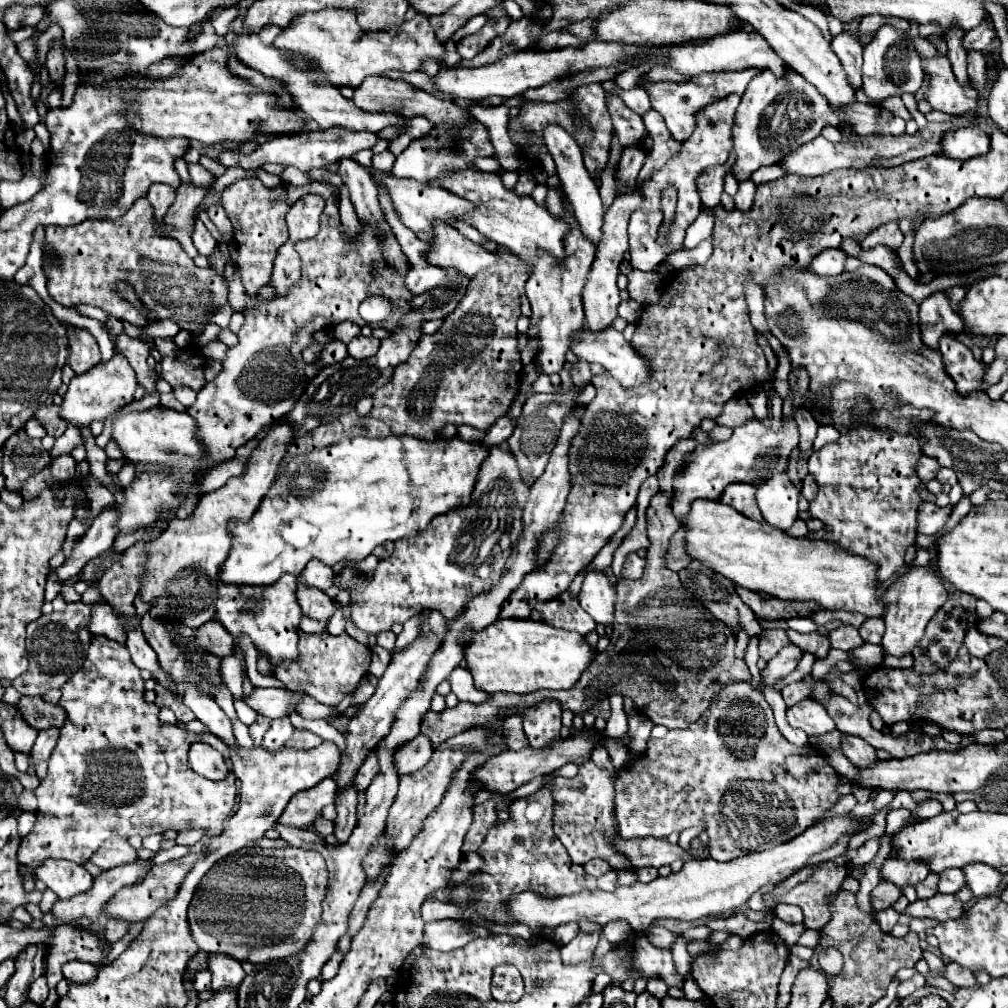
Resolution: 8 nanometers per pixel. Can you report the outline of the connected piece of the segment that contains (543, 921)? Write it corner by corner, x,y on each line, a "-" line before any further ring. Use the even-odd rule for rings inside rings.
836,815
826,821
820,821
818,825
808,827
802,835
794,837
788,843
776,845
772,849
754,851
748,855
742,855
732,861
688,861
682,871
670,873
668,877
658,877
650,883
634,883
630,887
618,887
612,893
604,893
600,889
596,891
582,891
572,896
562,896
558,899
540,897
536,893
520,893
508,903
508,913
518,919
518,923
530,925
534,931
536,927
554,929
560,924
568,922
580,922
581,920
594,921
598,925
606,925
612,919
624,919
632,925
634,931
646,931
648,925
652,925
654,919
682,919
682,921
696,921
702,917
712,917
720,913
734,913
738,907
742,907
748,897
758,891
760,887
776,881
784,881
786,877
794,875
806,865
808,855
820,853
824,849
830,849
836,839
844,833
852,833
858,825
856,817
850,815

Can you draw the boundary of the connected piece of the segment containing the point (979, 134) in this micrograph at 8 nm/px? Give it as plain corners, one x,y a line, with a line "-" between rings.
966,127
958,131
948,131
942,139
944,155
954,159
972,159
976,155
986,155
990,147
990,137
978,127

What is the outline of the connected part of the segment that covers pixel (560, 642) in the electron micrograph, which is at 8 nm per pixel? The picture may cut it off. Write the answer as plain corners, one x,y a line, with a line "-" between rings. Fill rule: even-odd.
498,619
488,625
474,635
474,641
464,653
466,669
472,673
476,687
490,695
498,691
532,693
538,689
572,689
594,657
592,647
582,635
520,619

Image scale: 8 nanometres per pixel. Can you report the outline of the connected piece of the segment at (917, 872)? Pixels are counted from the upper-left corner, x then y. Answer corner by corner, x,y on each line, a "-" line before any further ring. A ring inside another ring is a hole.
886,859
882,865
882,879
904,887
906,883
920,883
928,875
928,863
904,863
904,859

